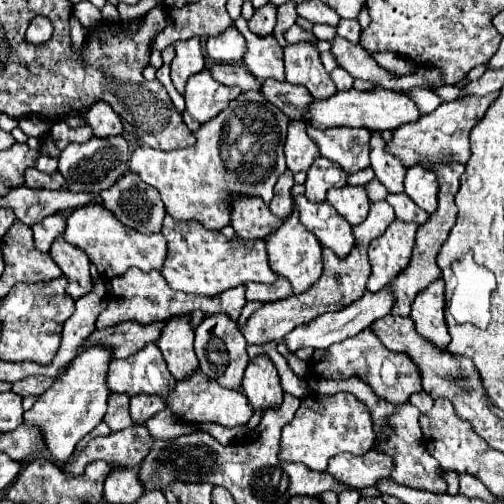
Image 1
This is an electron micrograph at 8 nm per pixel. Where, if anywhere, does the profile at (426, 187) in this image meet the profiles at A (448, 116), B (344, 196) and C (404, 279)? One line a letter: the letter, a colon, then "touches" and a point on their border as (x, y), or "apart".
A: touches (413, 164)
B: apart
C: touches (438, 185)

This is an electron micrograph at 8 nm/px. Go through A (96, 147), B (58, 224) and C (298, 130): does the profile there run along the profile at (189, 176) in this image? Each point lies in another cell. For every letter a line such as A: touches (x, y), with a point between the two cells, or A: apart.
A: touches (128, 161)
B: apart
C: touches (283, 145)

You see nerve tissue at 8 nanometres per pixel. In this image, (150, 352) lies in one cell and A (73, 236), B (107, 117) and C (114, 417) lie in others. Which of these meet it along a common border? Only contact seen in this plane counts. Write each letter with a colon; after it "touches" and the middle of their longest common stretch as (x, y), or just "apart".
A: apart
B: apart
C: touches (121, 392)

